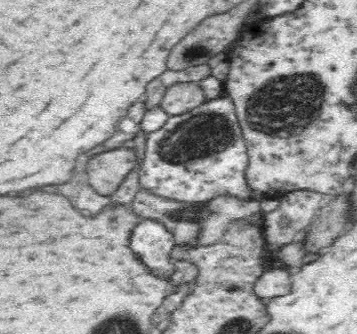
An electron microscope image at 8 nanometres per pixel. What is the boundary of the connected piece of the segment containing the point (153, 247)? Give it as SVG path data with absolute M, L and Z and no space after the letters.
M149 219L141 221L129 237L129 249L137 255L141 265L159 279L169 279L175 271L171 265L171 250L175 246L173 237L165 231L163 225Z

